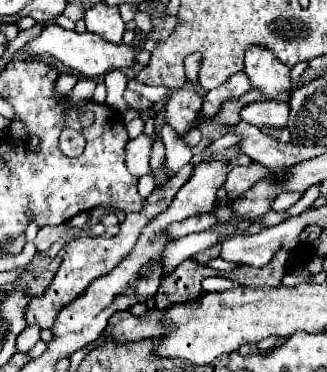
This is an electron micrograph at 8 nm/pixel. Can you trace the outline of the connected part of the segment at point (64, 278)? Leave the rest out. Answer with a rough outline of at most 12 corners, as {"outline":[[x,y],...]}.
{"outline":[[186,165],[128,213],[116,237],[72,239],[58,273],[24,307],[28,325],[58,313],[110,273],[192,173]]}

